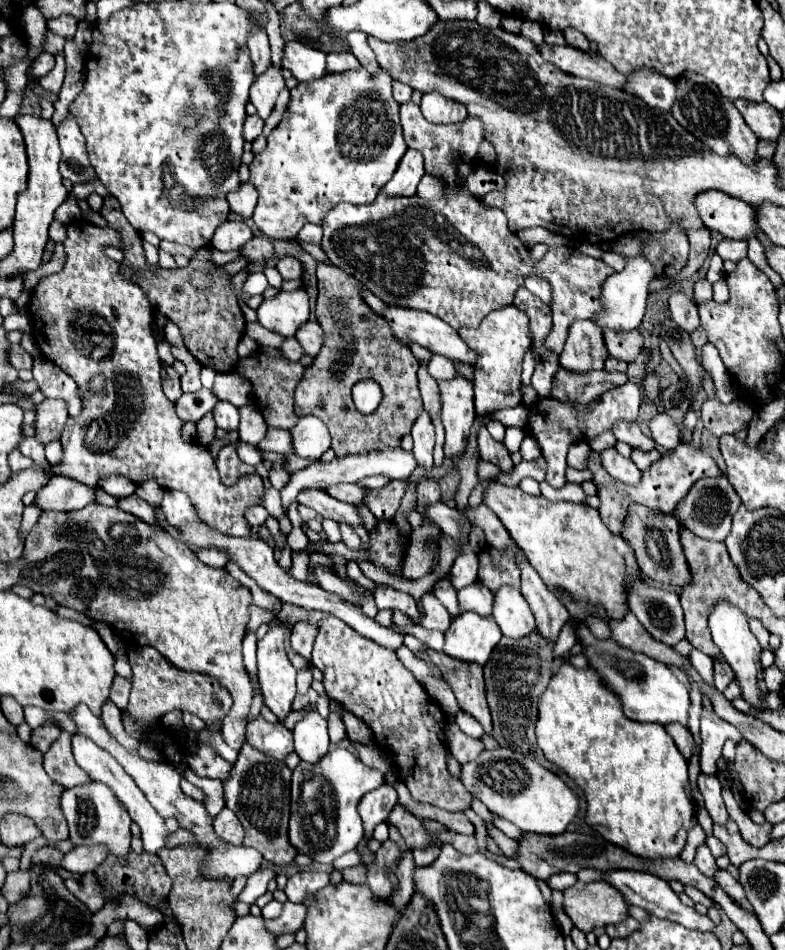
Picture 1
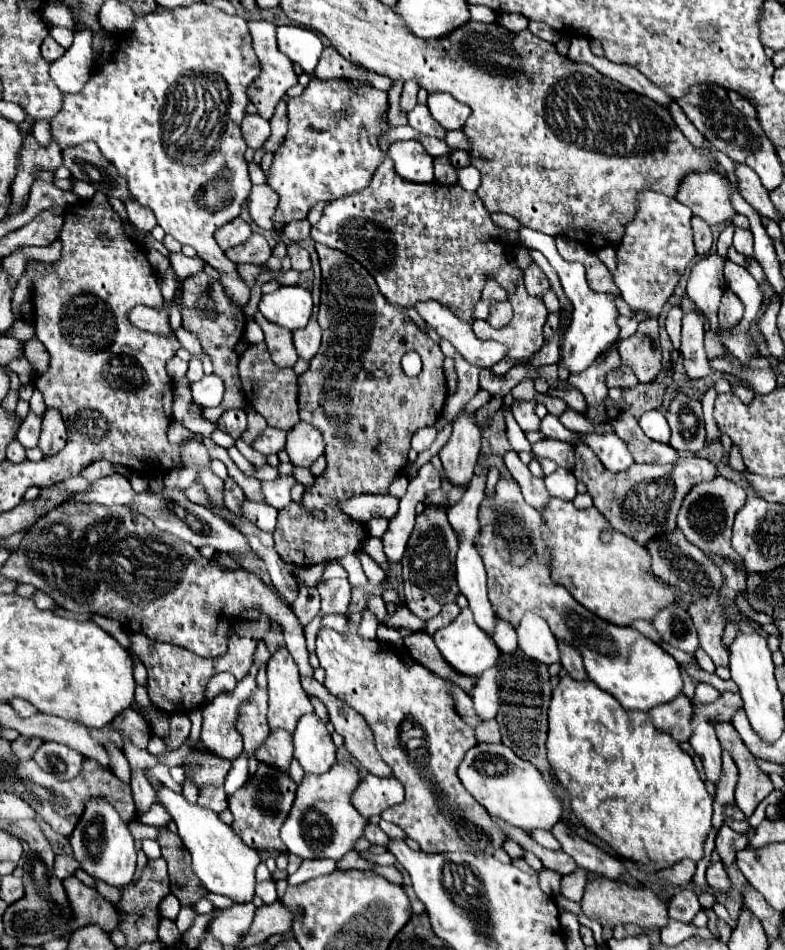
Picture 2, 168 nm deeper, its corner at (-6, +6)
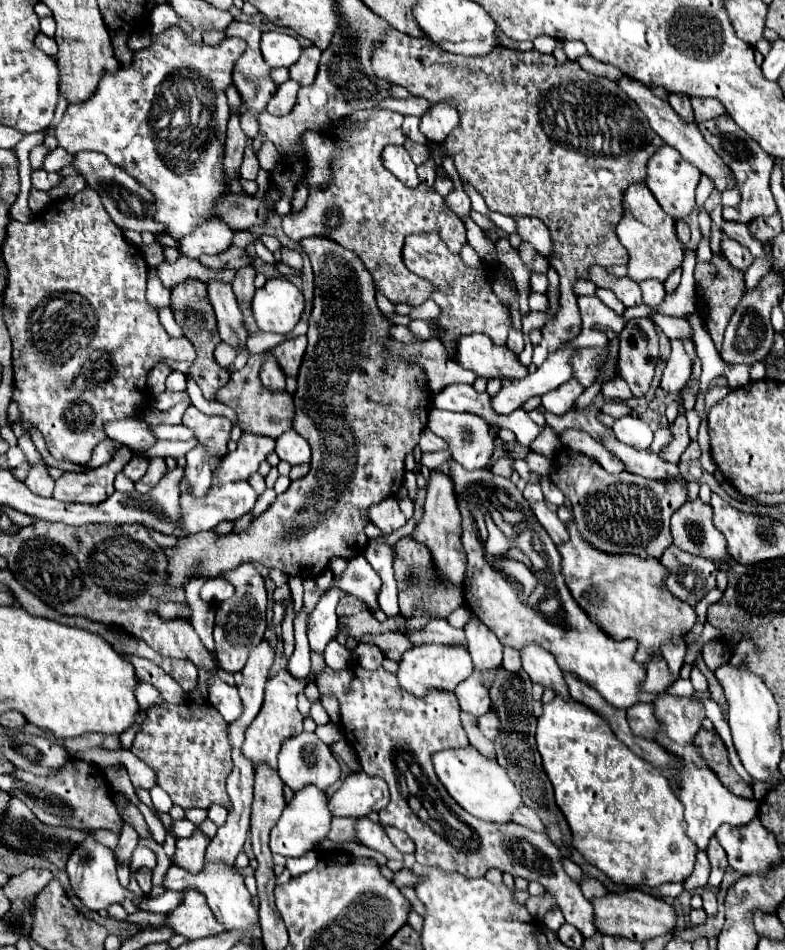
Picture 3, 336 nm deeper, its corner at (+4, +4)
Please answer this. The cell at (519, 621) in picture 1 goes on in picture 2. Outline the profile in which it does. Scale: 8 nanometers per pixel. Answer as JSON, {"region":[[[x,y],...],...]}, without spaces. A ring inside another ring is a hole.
{"region":[[[524,614],[522,622],[516,628],[516,634],[518,646],[528,658],[544,662],[548,666],[560,660],[556,638],[550,632],[550,626],[538,618],[538,614]]]}

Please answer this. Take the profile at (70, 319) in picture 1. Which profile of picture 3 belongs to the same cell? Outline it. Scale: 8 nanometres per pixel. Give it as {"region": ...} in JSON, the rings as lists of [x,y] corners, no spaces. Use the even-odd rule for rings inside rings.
{"region":[[[88,186],[82,192],[78,192],[74,196],[68,196],[66,200],[54,200],[54,204],[50,204],[42,216],[34,218],[28,224],[12,220],[8,224],[8,240],[2,246],[2,256],[4,256],[4,264],[8,268],[8,288],[2,296],[2,306],[4,306],[4,322],[6,322],[8,334],[12,338],[12,362],[14,362],[12,402],[16,402],[20,406],[18,422],[20,422],[20,426],[26,434],[30,430],[38,430],[44,436],[46,448],[52,454],[52,458],[68,460],[68,462],[76,462],[76,464],[86,464],[92,456],[94,446],[100,440],[106,438],[104,422],[126,418],[128,414],[138,412],[138,408],[144,402],[148,402],[150,394],[148,394],[148,388],[146,388],[146,376],[152,370],[152,366],[162,358],[192,362],[196,352],[184,336],[182,338],[172,338],[172,336],[168,336],[168,332],[160,324],[156,308],[152,308],[146,300],[148,264],[144,260],[142,250],[138,252],[138,248],[124,238],[122,230],[116,224],[112,224],[108,212],[100,204],[100,196],[96,196],[96,192],[92,192],[92,188],[88,188]]]}

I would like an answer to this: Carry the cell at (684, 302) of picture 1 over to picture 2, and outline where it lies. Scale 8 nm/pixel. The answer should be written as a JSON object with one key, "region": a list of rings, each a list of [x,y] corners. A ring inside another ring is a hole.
{"region":[[[686,310],[682,318],[682,356],[690,378],[706,378],[716,370],[704,352],[704,316],[698,310]]]}

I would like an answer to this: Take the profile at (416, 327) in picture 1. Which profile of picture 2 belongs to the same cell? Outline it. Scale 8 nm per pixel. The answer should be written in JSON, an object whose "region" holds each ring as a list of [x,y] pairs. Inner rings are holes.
{"region":[[[434,300],[416,302],[412,306],[422,320],[436,330],[442,340],[448,340],[470,364],[480,368],[490,368],[500,362],[506,354],[506,346],[494,340],[480,340],[474,336],[472,326],[458,320],[446,306]]]}

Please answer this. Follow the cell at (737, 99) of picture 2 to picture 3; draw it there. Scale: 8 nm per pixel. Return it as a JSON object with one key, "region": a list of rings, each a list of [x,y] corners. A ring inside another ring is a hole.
{"region":[[[690,98],[690,102],[692,102],[696,124],[700,124],[704,120],[710,120],[710,118],[716,118],[716,116],[726,112],[724,106],[714,98]]]}

